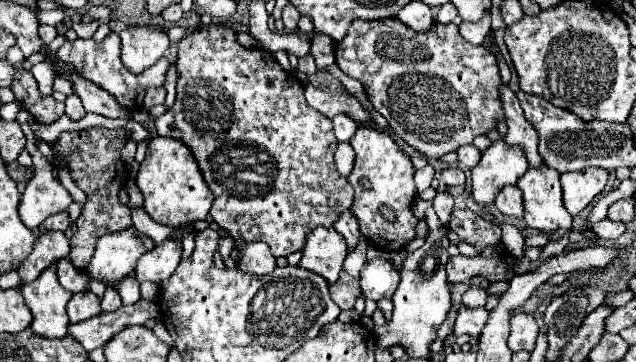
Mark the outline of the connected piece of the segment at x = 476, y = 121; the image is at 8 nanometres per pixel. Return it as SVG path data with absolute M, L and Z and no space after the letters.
M397 18L373 22L355 20L347 30L347 36L335 46L335 56L337 66L363 84L371 106L389 122L393 132L427 158L441 158L463 144L471 144L475 136L489 134L497 128L497 122L505 122L497 58L485 46L465 42L453 22L435 22L429 32L417 34L405 28Z

